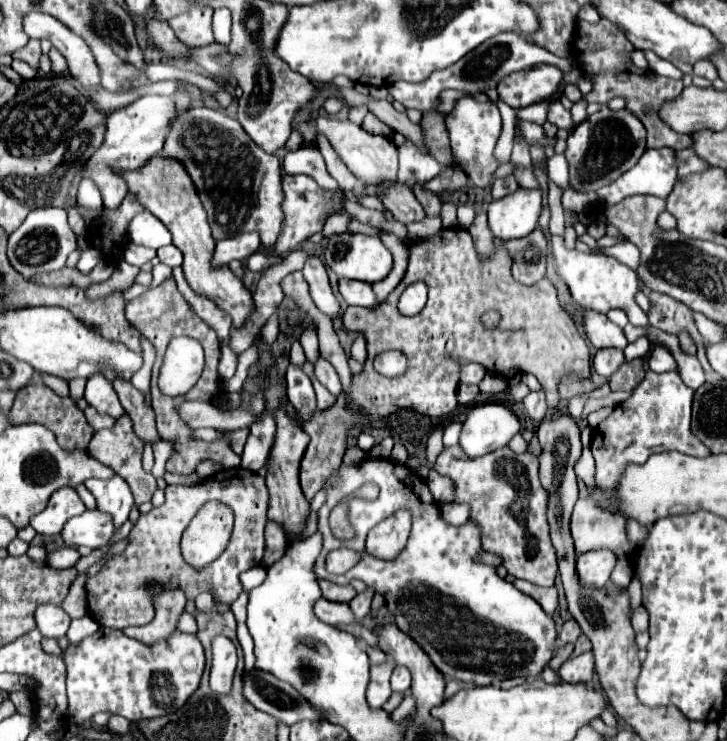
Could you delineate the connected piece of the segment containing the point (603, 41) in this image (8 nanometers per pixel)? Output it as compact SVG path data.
M600 19L600 25L592 29L592 25L580 25L576 27L576 39L574 39L574 59L584 61L584 73L588 73L594 81L594 89L586 95L586 99L592 99L592 103L608 103L614 97L626 99L626 109L630 109L646 127L648 131L648 149L660 149L670 147L674 151L692 147L694 139L692 135L676 133L672 127L668 127L660 119L660 109L664 103L674 101L682 93L682 81L660 77L650 69L638 69L634 67L624 53L632 51L634 47L628 45L628 39L620 35L620 29L614 29L614 25L608 25L608 21Z

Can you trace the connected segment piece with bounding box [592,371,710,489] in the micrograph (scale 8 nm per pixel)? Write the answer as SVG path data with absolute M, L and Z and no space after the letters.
M646 371L644 381L622 401L612 415L594 429L592 455L596 459L596 481L604 489L616 489L628 465L644 465L650 455L662 451L680 451L686 455L708 457L710 451L690 431L692 395L678 373Z

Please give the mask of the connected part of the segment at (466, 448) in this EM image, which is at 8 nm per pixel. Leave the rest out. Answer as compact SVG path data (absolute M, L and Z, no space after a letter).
M498 403L476 405L462 425L460 447L468 457L482 457L484 453L506 447L518 431L520 419L508 407Z

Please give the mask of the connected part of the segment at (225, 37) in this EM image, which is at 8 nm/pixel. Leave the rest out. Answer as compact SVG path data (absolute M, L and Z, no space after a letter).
M214 9L214 37L218 43L230 43L230 11L228 9Z

